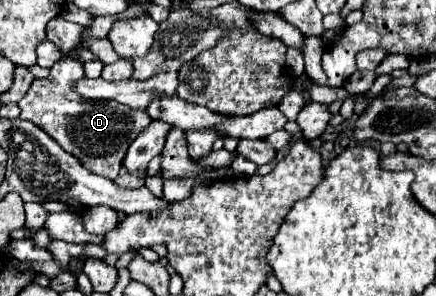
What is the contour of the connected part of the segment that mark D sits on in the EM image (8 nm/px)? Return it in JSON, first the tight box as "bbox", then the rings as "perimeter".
{"bbox":[19,16,151,180],"perimeter":[[[61,16],[49,22],[47,40],[51,40],[63,52],[63,58],[51,68],[51,74],[47,78],[33,80],[29,92],[19,102],[19,118],[29,120],[37,128],[45,130],[53,140],[61,144],[65,152],[75,154],[89,172],[115,180],[129,144],[151,124],[151,118],[145,110],[133,110],[113,100],[85,100],[75,92],[75,84],[77,80],[85,78],[85,70],[71,52],[81,42],[83,32],[87,32],[85,26],[67,22]]]}

